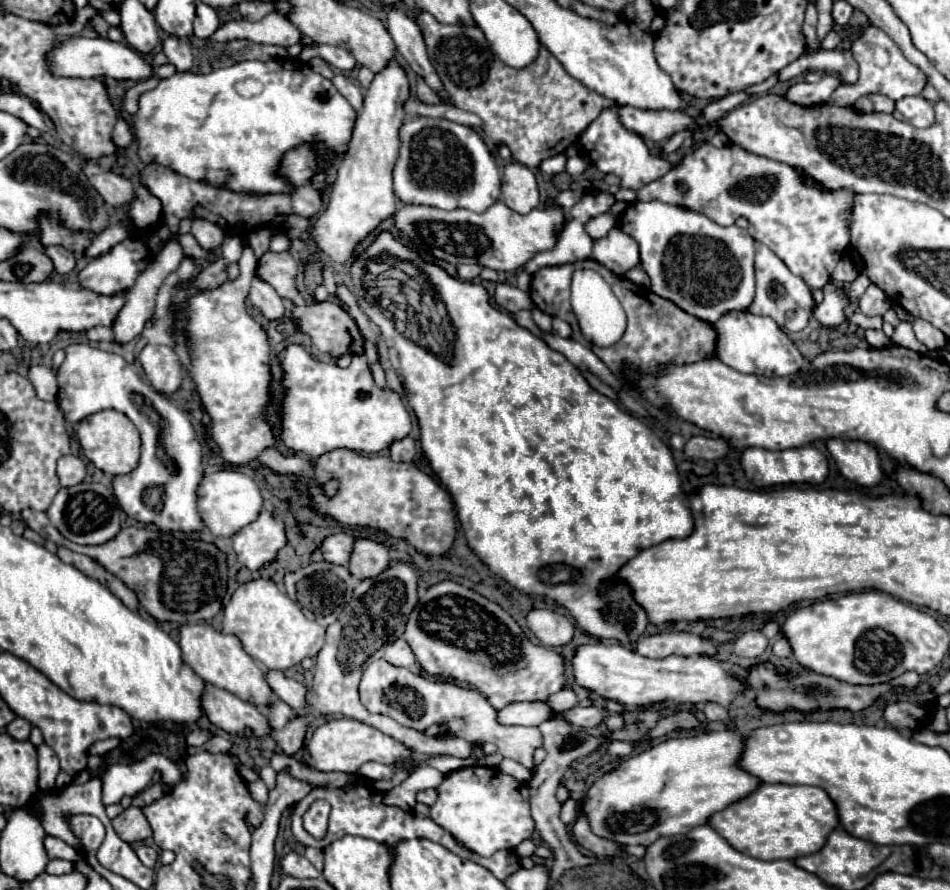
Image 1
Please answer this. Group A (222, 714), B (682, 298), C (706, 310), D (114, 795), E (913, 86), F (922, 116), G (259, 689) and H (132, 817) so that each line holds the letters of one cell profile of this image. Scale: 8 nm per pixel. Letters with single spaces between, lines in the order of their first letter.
A
B C
D
E
F
G
H

